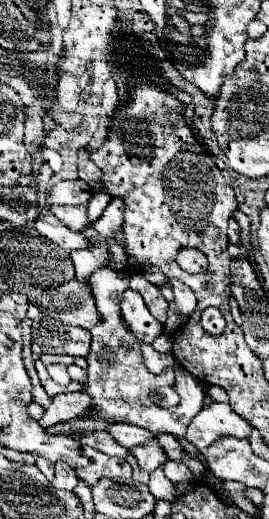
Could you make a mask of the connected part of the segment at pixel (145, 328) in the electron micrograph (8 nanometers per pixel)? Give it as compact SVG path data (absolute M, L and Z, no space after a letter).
M127 290L121 296L121 312L123 312L123 320L141 342L151 344L157 338L155 336L159 334L159 326L155 326L157 320L153 320L151 312L147 310L143 298L137 292Z

